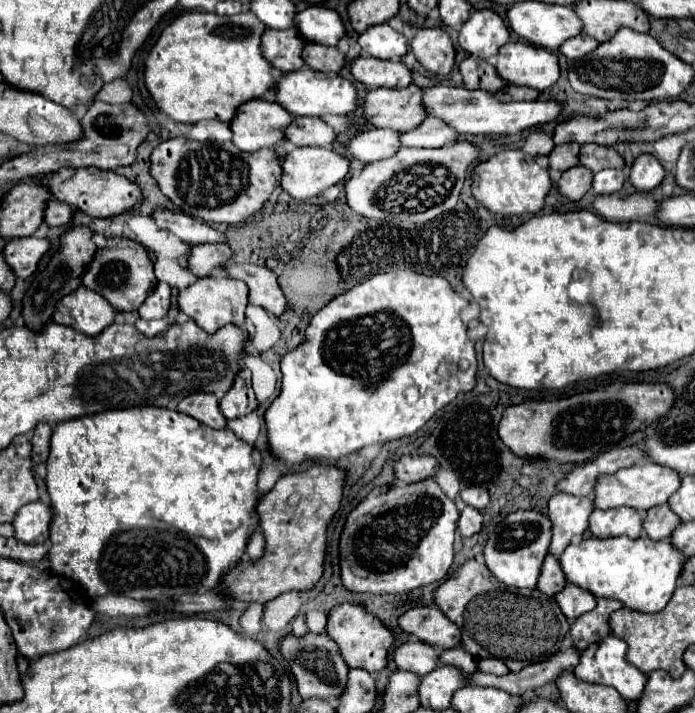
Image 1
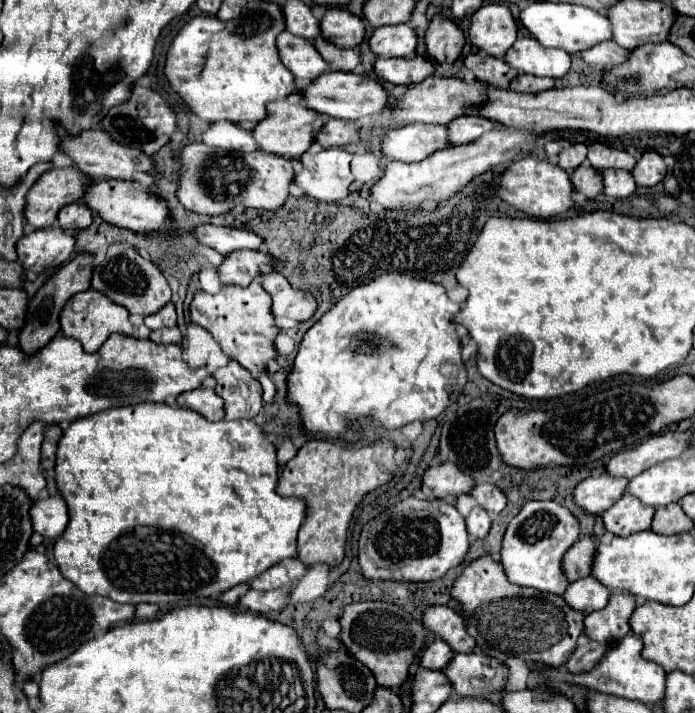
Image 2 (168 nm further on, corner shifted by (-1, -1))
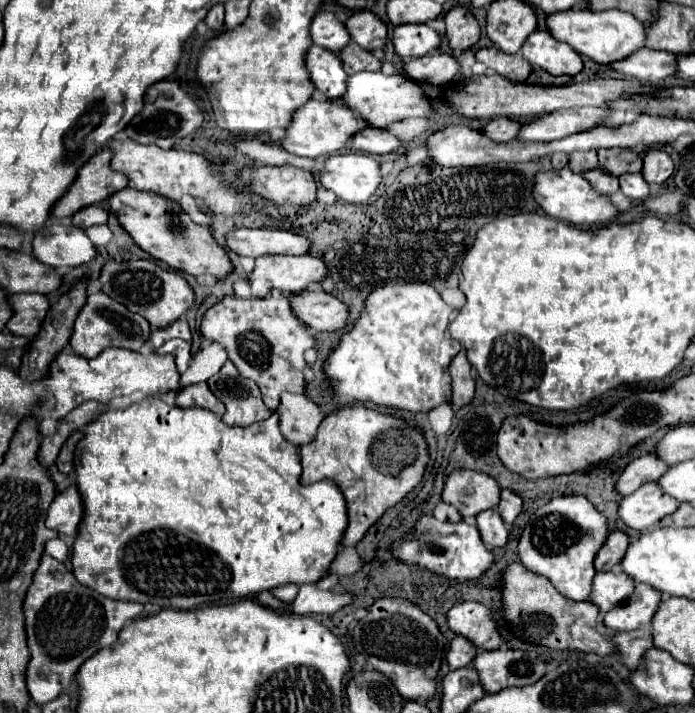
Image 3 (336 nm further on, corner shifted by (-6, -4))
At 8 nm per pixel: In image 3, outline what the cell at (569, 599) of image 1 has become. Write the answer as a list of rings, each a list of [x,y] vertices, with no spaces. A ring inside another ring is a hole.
[[[620,570],[614,572],[598,572],[592,582],[592,604],[600,610],[600,614],[606,614],[620,602],[624,602],[634,590],[634,582],[622,574]]]

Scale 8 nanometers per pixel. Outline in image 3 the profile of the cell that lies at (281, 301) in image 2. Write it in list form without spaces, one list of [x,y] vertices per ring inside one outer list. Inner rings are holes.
[[[316,290],[290,296],[292,314],[306,326],[322,332],[340,330],[346,324],[348,308],[334,296]]]

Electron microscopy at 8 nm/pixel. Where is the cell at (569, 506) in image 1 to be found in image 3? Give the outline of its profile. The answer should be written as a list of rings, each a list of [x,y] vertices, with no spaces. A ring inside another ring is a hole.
[[[646,454],[642,458],[636,458],[620,472],[620,476],[614,484],[614,490],[620,498],[624,498],[624,496],[632,494],[634,490],[638,490],[642,484],[658,480],[666,472],[666,468],[668,466],[660,458],[656,458],[654,454]]]

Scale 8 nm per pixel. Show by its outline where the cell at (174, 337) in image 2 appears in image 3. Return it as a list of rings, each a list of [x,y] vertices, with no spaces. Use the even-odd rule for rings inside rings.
[[[176,338],[176,340],[168,340],[164,346],[160,346],[160,350],[156,350],[158,354],[174,354],[176,356],[176,366],[178,372],[182,374],[188,368],[188,360],[190,360],[190,344]]]

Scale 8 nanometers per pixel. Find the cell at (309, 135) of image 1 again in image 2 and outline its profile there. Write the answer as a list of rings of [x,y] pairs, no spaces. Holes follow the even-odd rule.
[[[327,119],[327,123],[321,127],[317,135],[317,145],[323,149],[329,147],[343,147],[347,143],[357,141],[357,127],[351,121],[339,121],[339,119]]]

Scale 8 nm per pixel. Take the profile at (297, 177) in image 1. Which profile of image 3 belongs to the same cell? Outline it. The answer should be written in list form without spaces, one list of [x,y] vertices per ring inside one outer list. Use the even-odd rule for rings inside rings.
[[[334,154],[324,162],[318,180],[340,200],[362,204],[380,184],[380,164],[368,154]]]

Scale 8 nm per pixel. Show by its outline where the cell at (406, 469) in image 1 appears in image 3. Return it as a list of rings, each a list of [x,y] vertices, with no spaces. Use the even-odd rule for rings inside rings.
[[[456,468],[446,476],[442,502],[458,508],[462,516],[476,516],[478,512],[498,506],[500,486],[484,472]]]

